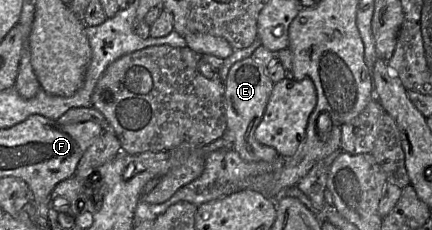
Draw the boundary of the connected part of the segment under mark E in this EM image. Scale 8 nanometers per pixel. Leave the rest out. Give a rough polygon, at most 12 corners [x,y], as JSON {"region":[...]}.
{"region":[[252,57],[224,82],[227,130],[247,162],[279,154],[254,135],[274,83]]}

